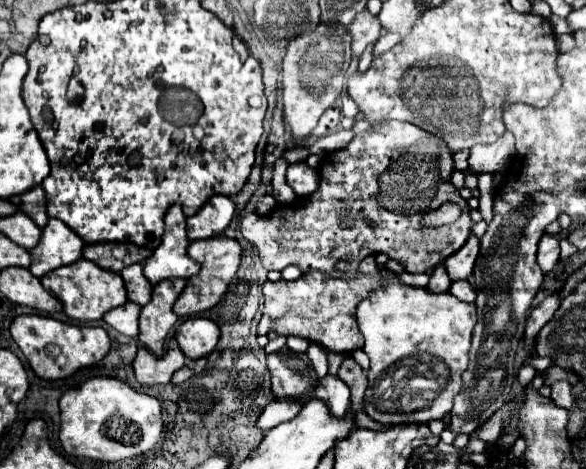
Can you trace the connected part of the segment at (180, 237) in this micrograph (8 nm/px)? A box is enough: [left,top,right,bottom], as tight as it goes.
[144,203,200,285]

